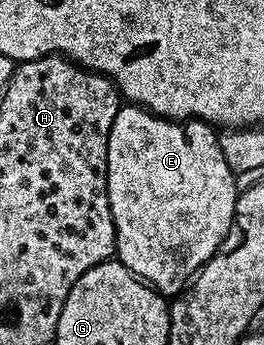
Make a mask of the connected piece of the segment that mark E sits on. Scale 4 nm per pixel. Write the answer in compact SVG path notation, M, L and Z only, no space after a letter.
M137 106L119 107L116 118L112 122L112 130L108 134L108 166L106 167L108 182L108 202L114 219L114 246L117 259L139 280L151 285L155 292L161 292L167 298L173 298L187 287L188 281L203 268L218 252L218 247L228 234L234 221L234 207L238 201L238 188L235 184L235 173L229 168L221 153L219 133L205 120L191 120L183 127L179 121L168 120L165 116L156 116L148 108Z

